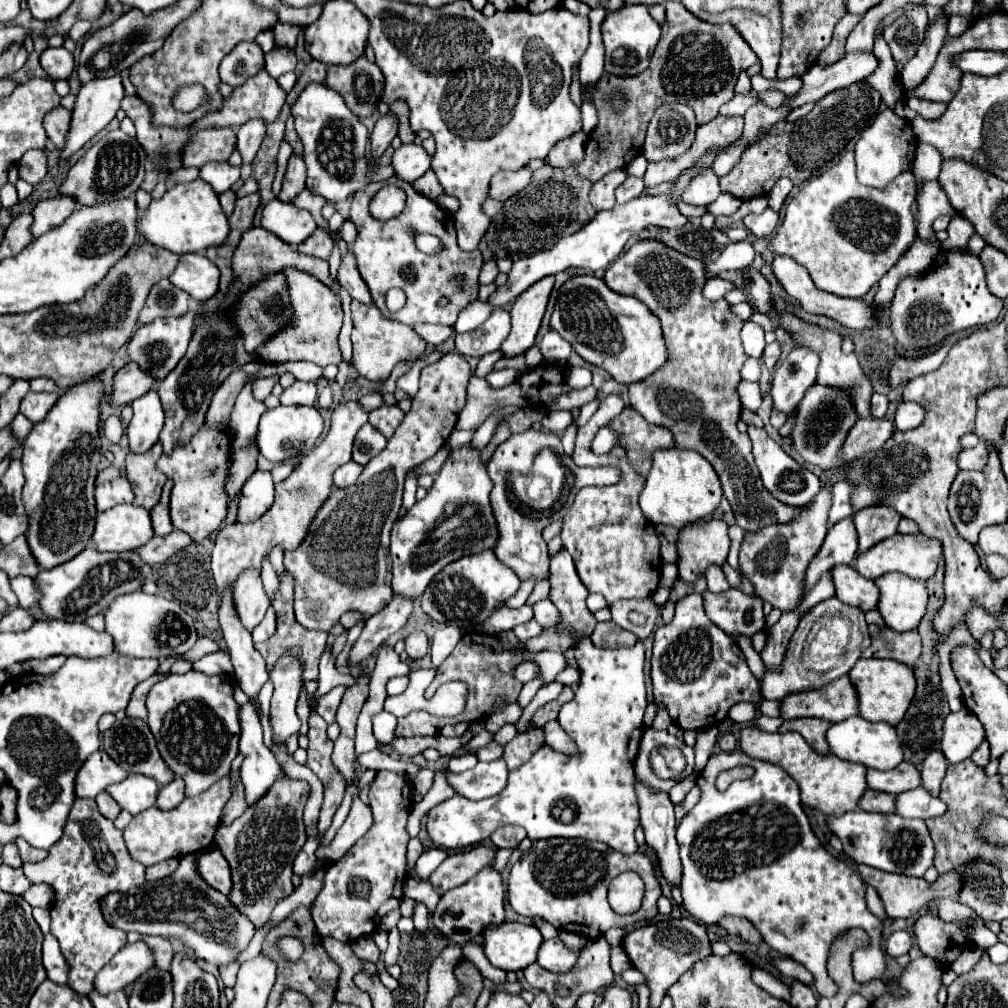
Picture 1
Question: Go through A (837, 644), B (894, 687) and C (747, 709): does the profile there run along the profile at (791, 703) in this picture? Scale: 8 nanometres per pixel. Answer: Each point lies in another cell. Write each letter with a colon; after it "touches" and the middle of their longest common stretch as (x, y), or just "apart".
A: touches (815, 689)
B: touches (855, 691)
C: apart

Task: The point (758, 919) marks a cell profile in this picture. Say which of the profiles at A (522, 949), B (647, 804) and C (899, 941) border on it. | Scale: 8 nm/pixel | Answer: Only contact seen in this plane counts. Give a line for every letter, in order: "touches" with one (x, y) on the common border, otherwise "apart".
A: apart
B: touches (679, 857)
C: touches (883, 949)

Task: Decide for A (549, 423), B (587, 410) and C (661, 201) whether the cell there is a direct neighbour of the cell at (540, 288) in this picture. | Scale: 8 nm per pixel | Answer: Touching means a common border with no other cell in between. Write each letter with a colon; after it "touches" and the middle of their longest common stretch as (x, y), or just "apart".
A: apart
B: apart
C: touches (531, 286)

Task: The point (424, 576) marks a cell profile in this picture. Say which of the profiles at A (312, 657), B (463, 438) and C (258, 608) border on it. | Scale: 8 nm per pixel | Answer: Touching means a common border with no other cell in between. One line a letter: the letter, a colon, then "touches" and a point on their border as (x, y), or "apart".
A: apart
B: touches (460, 447)
C: apart

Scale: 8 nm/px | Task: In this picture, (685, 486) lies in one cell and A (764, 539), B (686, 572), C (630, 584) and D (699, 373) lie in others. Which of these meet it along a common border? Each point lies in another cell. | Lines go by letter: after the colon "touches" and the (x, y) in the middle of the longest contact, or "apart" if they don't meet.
A: apart
B: touches (693, 522)
C: touches (640, 505)
D: touches (708, 462)

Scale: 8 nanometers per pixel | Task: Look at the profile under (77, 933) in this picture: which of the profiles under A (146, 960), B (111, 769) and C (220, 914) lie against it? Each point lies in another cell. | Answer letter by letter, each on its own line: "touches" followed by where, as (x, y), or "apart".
A: touches (105, 964)
B: touches (85, 797)
C: touches (105, 896)

